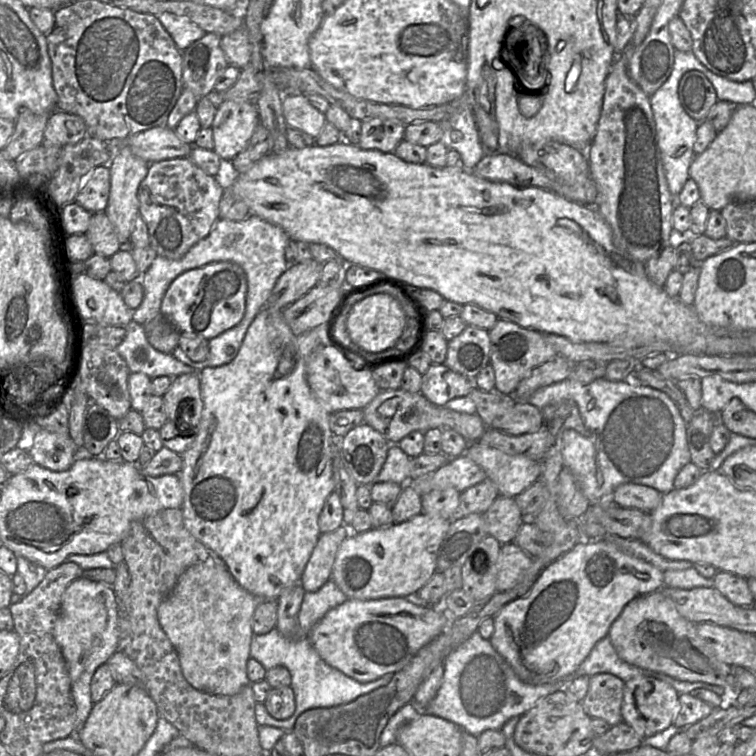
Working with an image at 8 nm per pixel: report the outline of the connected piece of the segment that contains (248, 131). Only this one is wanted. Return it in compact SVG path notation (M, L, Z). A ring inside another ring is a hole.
M222 102L211 127L215 153L222 160L231 162L246 149L259 123L255 102Z

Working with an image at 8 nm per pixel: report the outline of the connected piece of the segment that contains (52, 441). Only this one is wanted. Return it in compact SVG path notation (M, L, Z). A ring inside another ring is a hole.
M39 429L29 454L34 463L51 471L61 472L72 466L81 455L81 450L70 435Z

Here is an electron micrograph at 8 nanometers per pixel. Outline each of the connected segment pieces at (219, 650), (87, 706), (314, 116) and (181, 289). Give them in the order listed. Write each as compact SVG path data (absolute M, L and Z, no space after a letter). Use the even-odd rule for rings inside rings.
M204 562L197 563L188 567L180 575L170 594L159 605L157 617L163 631L178 653L182 674L191 686L208 694L231 696L240 692L245 686L252 684L247 676L247 662L250 658L250 647L253 636L252 617L255 609L261 602L262 599L249 593L237 583L226 566L215 566L214 564Z
M80 577L64 591L60 614L54 626L54 637L67 663L71 691L76 705L75 733L85 724L94 702L91 680L96 669L118 650L118 604L113 586Z
M284 93L283 114L288 127L317 138L325 123L325 115L310 104L302 93Z
M212 262L177 276L168 287L160 307L181 334L195 335L207 340L236 326L246 309L247 277L233 262Z

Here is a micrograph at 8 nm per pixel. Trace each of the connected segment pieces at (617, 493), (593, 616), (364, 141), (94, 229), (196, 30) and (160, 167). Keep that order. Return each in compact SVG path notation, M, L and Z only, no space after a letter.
M627 483L618 486L612 493L611 499L617 505L651 513L661 503L663 494L657 490L641 485Z
M607 539L582 540L572 550L547 566L524 596L507 603L493 616L494 632L489 641L492 647L507 661L521 681L531 685L541 685L563 680L570 677L587 658L593 647L601 639L608 636L610 627L629 602L637 597L659 591L664 587L663 574L664 572L662 570L642 559L625 553Z
M394 119L363 120L358 147L364 150L394 152L397 145L404 139L405 126Z
M104 211L92 214L85 234L95 254L110 258L122 248L114 227Z
M163 12L155 16L181 52L206 34L203 29L186 16L179 16L170 12Z
M188 157L150 163L148 173L138 187L137 196L139 214L146 222L150 246L157 255L178 260L208 236L219 219L219 203L223 192L219 179L205 173Z

